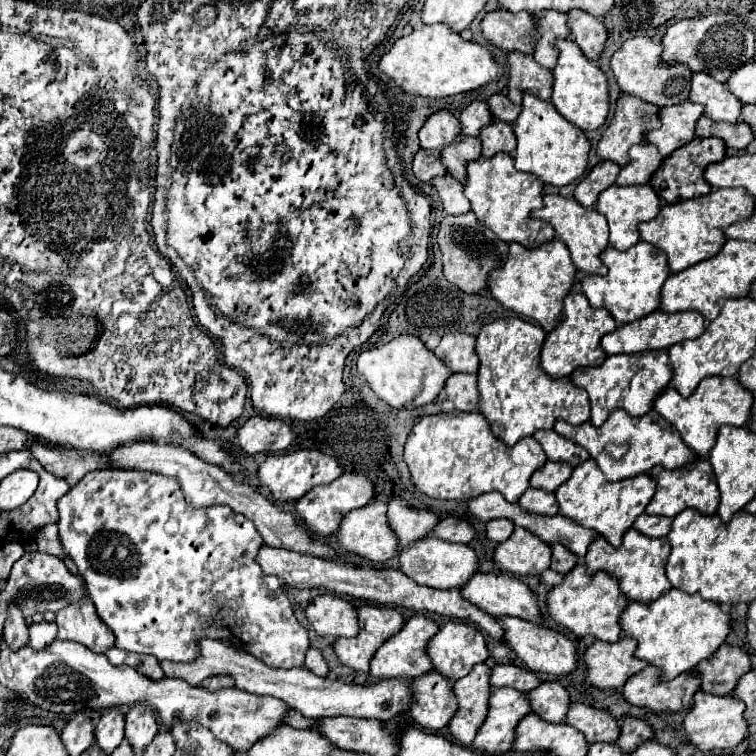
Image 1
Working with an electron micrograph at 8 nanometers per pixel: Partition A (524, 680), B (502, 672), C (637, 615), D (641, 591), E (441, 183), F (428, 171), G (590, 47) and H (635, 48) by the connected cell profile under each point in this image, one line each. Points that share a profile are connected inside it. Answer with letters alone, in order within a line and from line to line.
A B
C
D
E
F
G
H

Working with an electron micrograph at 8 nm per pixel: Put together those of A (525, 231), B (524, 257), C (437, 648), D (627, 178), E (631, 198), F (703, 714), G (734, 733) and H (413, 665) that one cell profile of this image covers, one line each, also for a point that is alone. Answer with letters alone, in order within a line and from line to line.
A
B
C
D
E
F G
H

